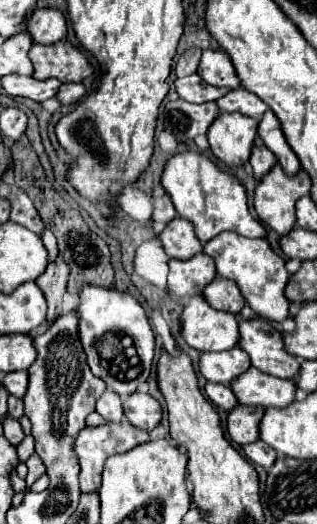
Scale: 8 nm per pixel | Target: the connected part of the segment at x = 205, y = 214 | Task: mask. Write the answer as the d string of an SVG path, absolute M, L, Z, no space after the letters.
M185 151L167 159L161 175L161 185L169 193L177 215L193 223L195 235L201 243L223 231L235 231L243 237L265 237L263 225L249 213L247 195L239 179L221 171L205 155L197 151Z

